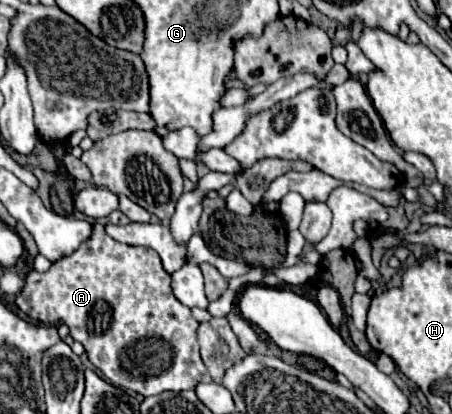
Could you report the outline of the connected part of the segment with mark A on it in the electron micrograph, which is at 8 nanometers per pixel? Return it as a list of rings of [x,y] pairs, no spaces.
[[[94,224],[92,236],[74,254],[56,260],[50,270],[32,270],[26,276],[22,292],[16,296],[16,306],[28,314],[28,318],[42,324],[54,326],[64,322],[70,328],[70,336],[86,348],[88,360],[118,388],[142,396],[156,396],[166,390],[194,390],[200,382],[212,382],[198,352],[198,322],[192,318],[190,308],[182,306],[172,294],[170,274],[162,268],[158,254],[150,248],[112,240],[102,224]]]

